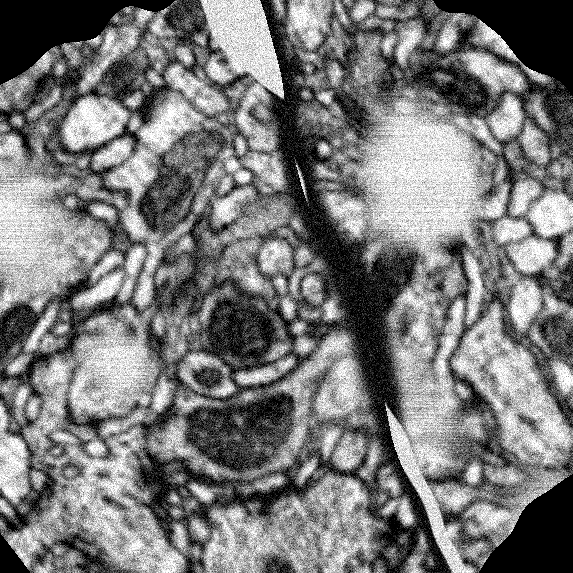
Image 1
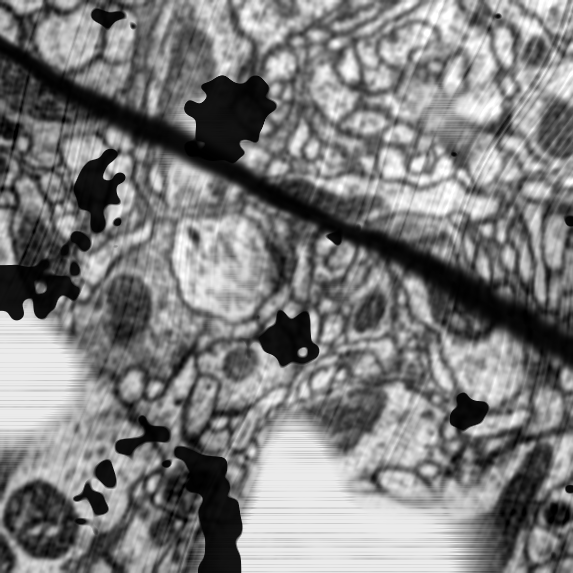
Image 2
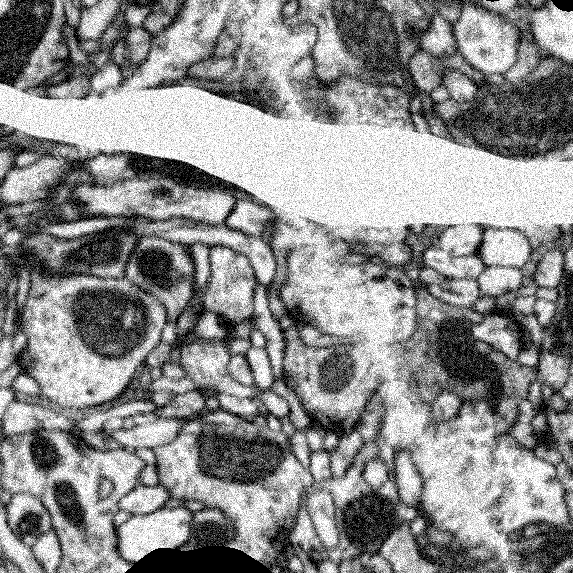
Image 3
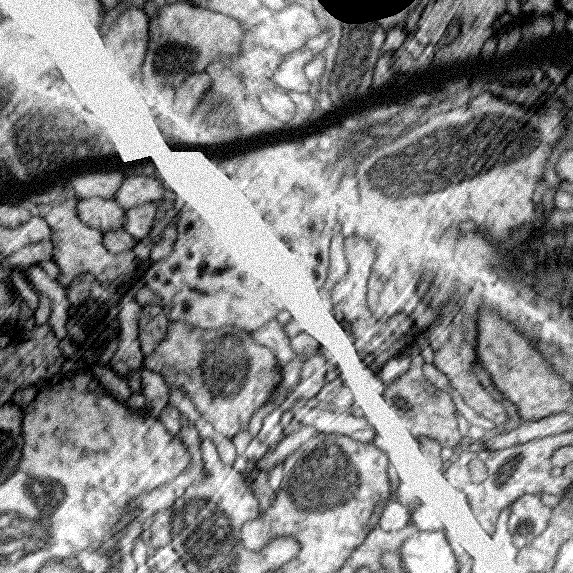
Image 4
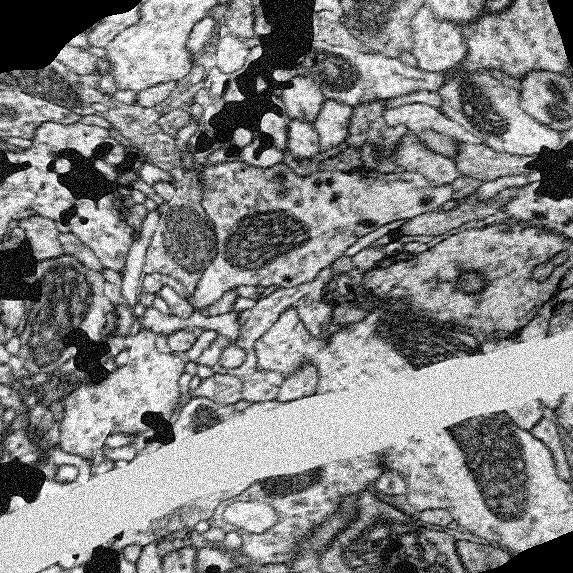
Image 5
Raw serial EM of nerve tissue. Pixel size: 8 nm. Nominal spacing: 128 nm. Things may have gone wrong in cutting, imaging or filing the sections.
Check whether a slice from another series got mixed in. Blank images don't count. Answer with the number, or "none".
none

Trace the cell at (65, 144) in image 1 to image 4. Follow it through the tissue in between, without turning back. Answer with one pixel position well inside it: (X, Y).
(428, 558)

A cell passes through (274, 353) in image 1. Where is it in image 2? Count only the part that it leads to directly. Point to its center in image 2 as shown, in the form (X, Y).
(374, 301)

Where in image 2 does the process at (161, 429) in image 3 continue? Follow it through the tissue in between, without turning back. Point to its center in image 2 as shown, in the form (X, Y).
(493, 424)

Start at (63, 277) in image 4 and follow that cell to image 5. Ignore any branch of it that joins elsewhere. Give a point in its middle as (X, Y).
(351, 77)

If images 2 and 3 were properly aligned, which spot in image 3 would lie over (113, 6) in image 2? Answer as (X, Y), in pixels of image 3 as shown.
(458, 2)

